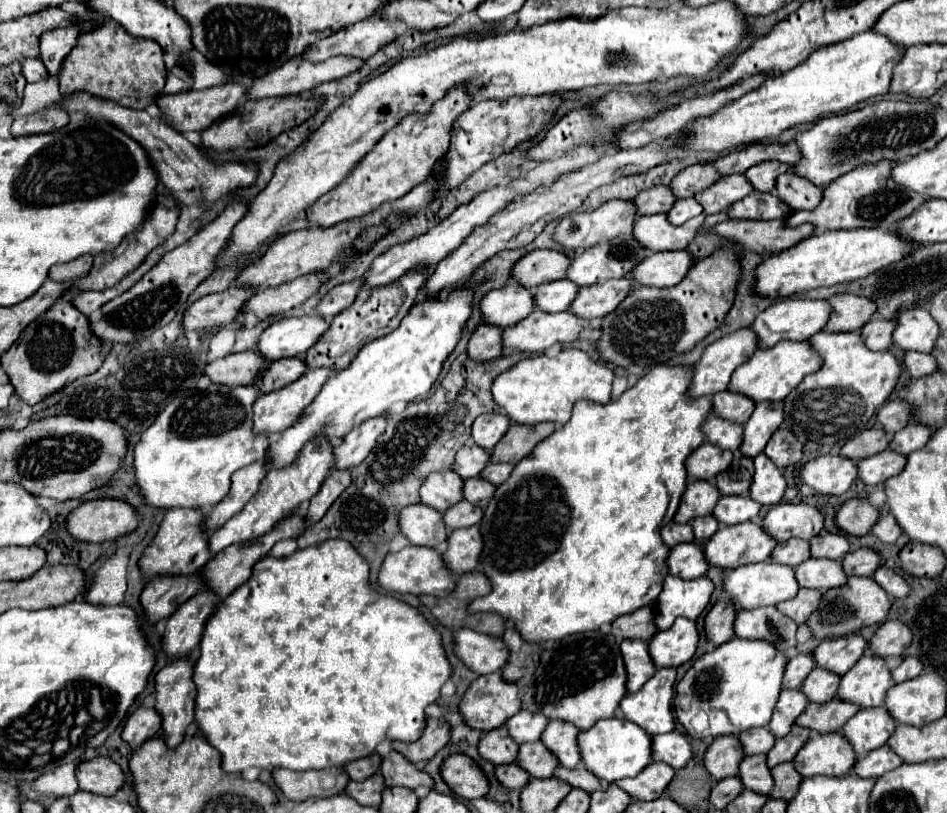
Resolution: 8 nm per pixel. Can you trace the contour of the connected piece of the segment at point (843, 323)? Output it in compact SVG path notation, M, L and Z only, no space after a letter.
M836 294L828 302L832 304L832 316L826 324L828 332L860 330L878 310L874 300L856 294Z

